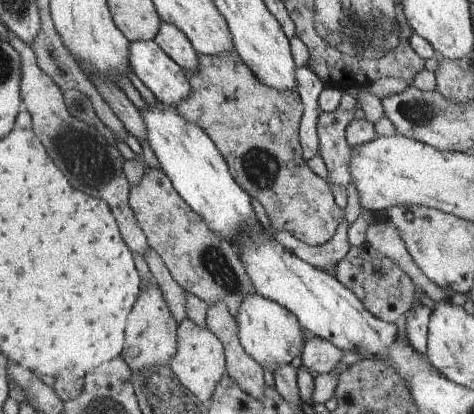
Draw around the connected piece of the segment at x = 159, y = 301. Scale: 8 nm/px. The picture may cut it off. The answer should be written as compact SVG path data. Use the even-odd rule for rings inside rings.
M150 278L148 285L140 288L142 294L128 313L124 331L124 350L121 357L134 370L146 370L158 364L169 364L177 350L178 322L172 316L158 284Z

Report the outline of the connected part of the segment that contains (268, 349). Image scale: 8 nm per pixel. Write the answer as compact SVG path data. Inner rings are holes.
M256 291L246 294L236 314L238 334L242 348L262 368L274 373L278 366L291 364L296 356L301 356L304 348L304 330L300 326L295 314L286 310L280 304L272 302L269 298L260 295Z

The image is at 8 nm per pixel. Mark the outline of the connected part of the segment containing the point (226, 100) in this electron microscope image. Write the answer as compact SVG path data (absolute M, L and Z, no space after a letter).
M228 50L214 56L198 53L198 68L188 70L190 96L178 102L177 112L194 122L210 136L228 163L232 178L252 198L264 207L272 227L286 231L311 247L326 244L338 230L345 217L344 209L336 205L332 190L325 178L308 167L303 157L299 137L299 124L303 118L303 104L294 90L276 90L262 84L236 50Z

